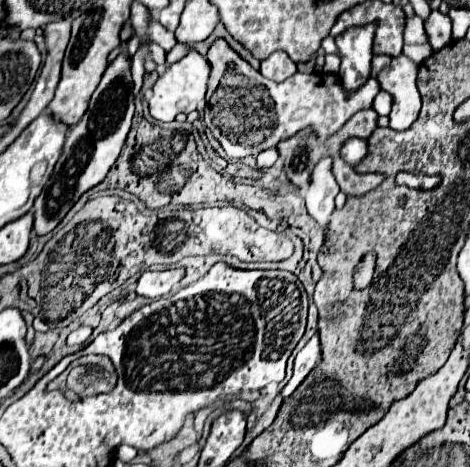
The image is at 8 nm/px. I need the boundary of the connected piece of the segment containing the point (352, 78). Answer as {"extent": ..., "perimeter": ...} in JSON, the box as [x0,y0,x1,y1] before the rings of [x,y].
{"extent":[335,22,379,90],"perimeter":[[[371,22],[365,26],[349,26],[345,32],[335,36],[335,44],[341,56],[341,80],[347,90],[355,90],[365,82],[365,74],[369,74],[371,62],[371,38],[377,30],[379,22]]]}

